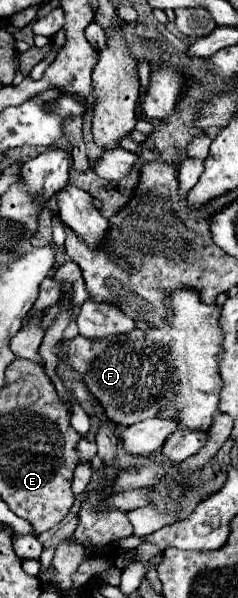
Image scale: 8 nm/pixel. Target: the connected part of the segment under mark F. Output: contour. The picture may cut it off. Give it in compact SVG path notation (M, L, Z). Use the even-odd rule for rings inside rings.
M191 289L177 291L171 297L171 309L171 325L149 327L149 331L135 329L123 337L111 337L107 341L85 341L85 337L79 335L67 343L69 363L79 375L83 375L87 387L105 409L105 415L117 425L133 425L155 415L177 417L179 427L187 429L207 429L213 423L213 415L219 405L217 353L221 351L221 335L217 319L221 309L201 303L197 293Z

